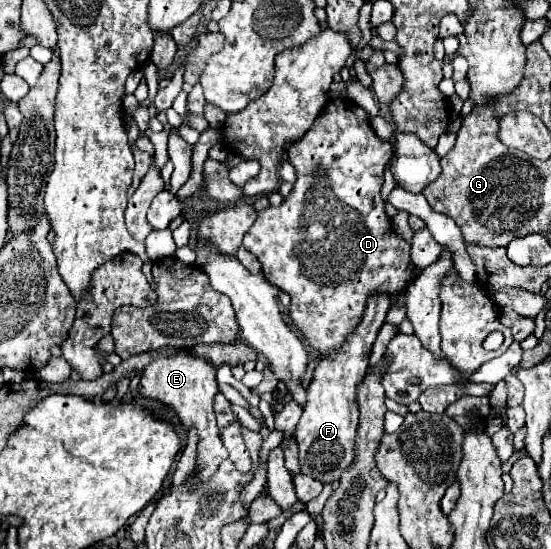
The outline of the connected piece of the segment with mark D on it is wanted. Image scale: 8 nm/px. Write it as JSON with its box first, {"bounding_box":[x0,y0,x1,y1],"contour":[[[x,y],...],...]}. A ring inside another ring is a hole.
{"bounding_box":[243,99,417,355],"contour":[[[331,99],[315,119],[313,127],[287,149],[287,159],[297,171],[291,195],[281,207],[261,211],[257,221],[245,233],[243,247],[259,259],[265,279],[289,293],[291,319],[305,339],[323,355],[337,351],[337,347],[341,347],[341,343],[357,329],[369,295],[385,293],[397,297],[415,277],[417,267],[411,261],[411,243],[395,231],[379,193],[383,171],[391,157],[393,145],[375,135],[367,113],[357,103],[351,99]]]}

